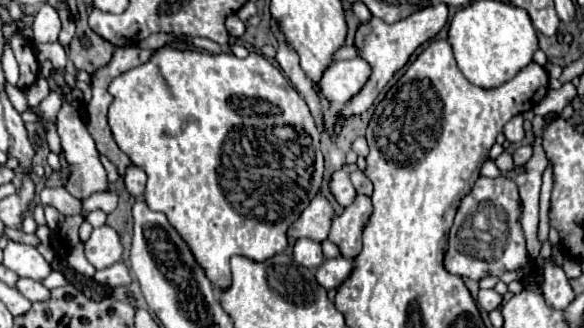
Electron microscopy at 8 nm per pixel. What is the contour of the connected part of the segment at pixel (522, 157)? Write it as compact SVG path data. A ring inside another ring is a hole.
M521 145L513 153L513 161L515 161L515 165L523 165L531 159L531 155L533 155L533 147L531 145Z

